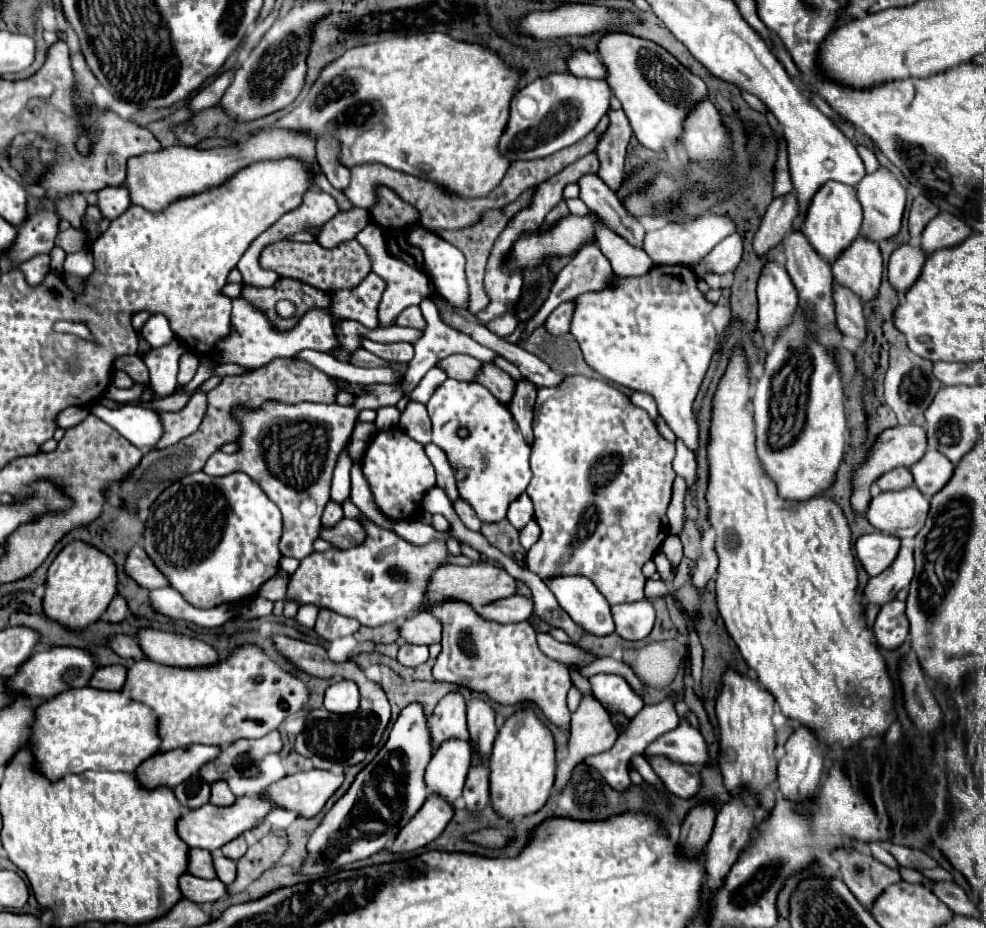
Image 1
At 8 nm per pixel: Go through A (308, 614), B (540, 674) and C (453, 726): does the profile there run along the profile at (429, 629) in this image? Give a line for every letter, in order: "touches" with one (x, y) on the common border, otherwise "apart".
A: apart
B: touches (441, 623)
C: apart

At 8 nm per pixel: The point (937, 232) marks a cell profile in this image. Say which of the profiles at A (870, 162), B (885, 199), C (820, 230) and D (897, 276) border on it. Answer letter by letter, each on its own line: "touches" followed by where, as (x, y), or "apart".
A: apart
B: apart
C: apart
D: touches (922, 250)

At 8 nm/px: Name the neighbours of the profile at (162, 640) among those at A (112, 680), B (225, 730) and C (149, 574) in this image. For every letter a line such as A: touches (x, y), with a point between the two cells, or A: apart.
A: apart
B: touches (181, 668)
C: apart

